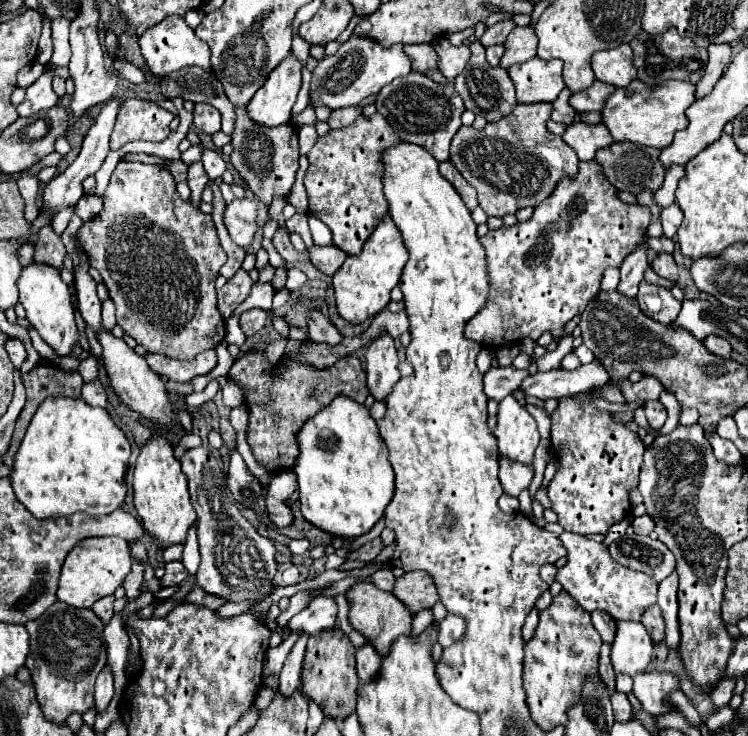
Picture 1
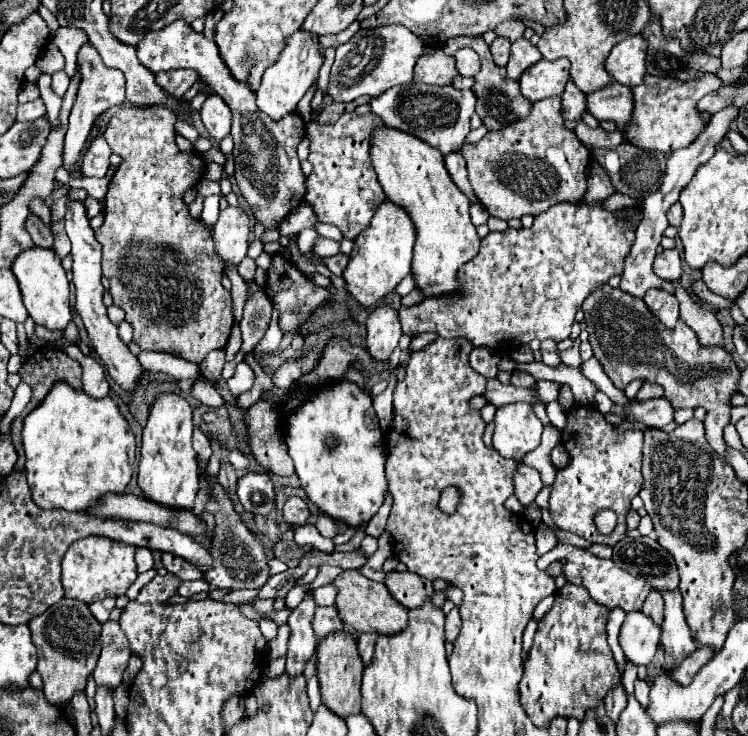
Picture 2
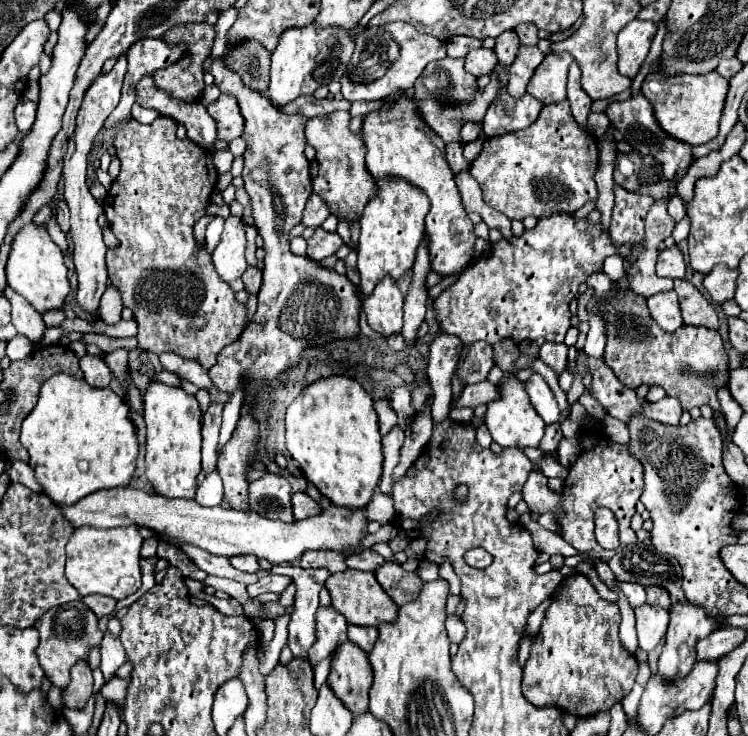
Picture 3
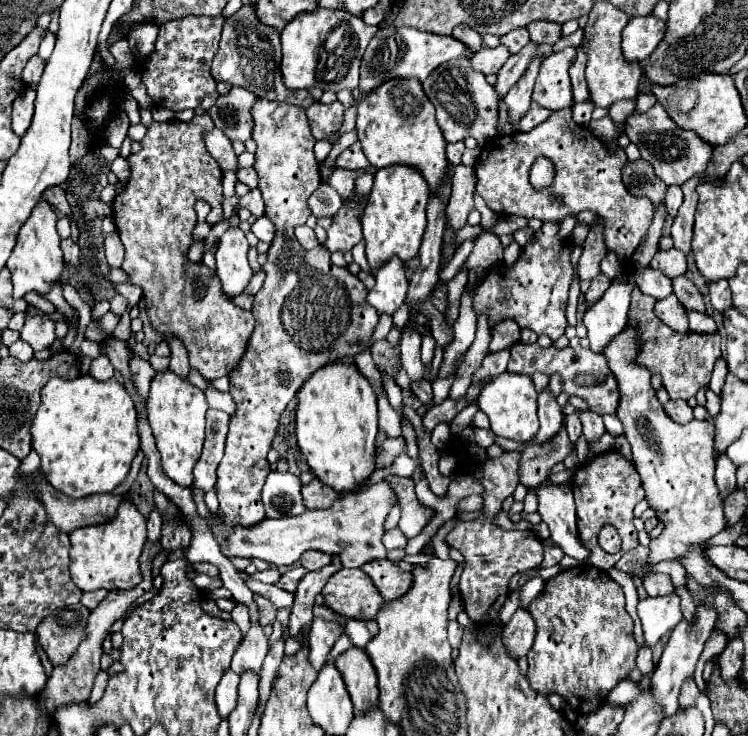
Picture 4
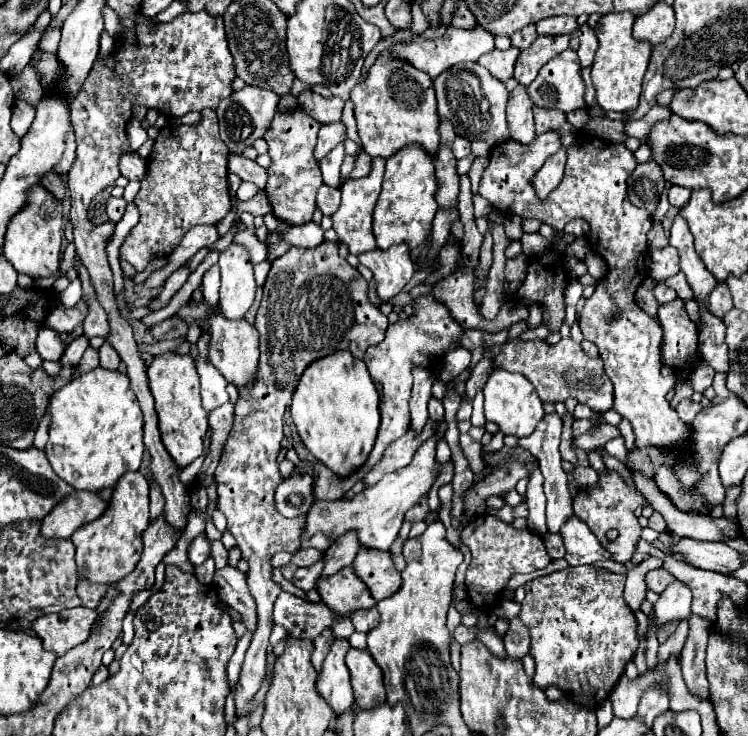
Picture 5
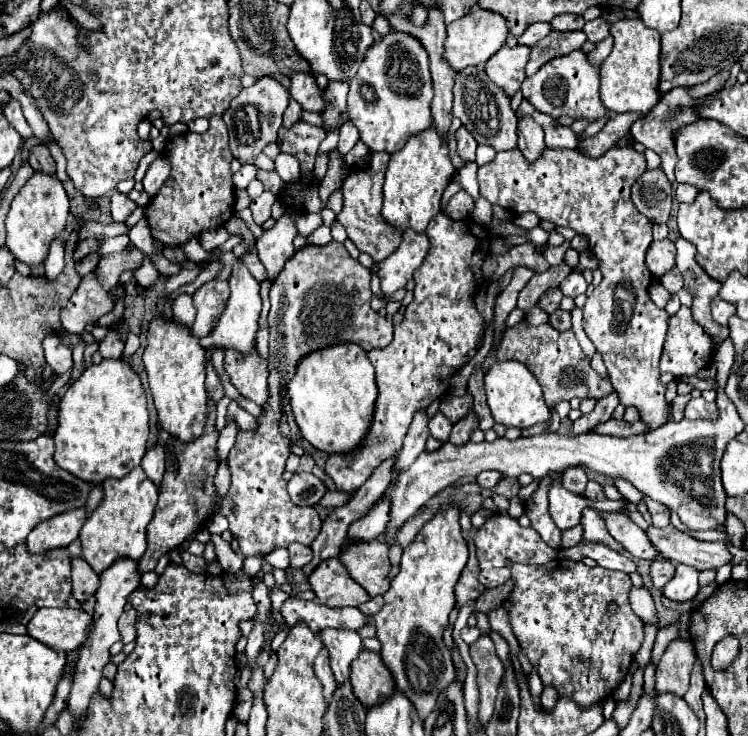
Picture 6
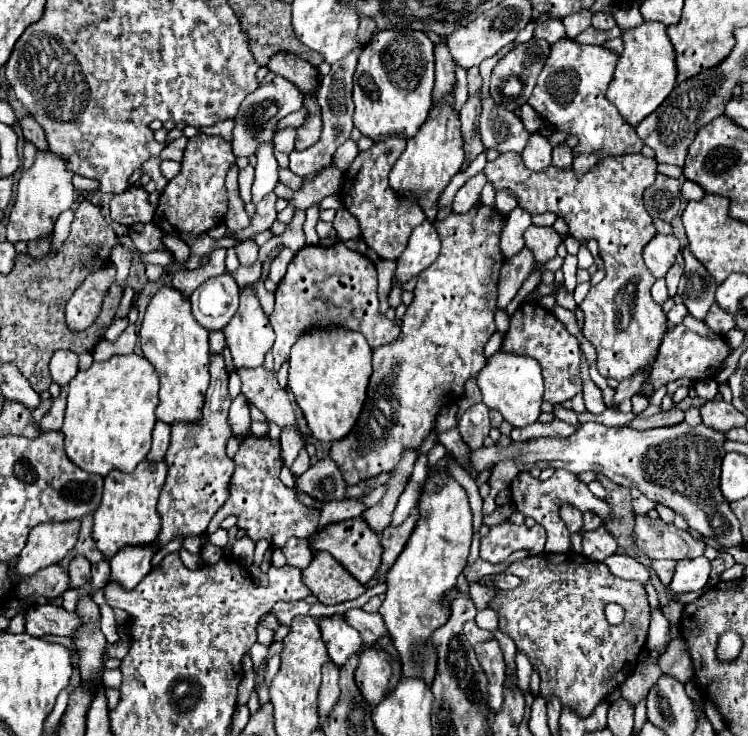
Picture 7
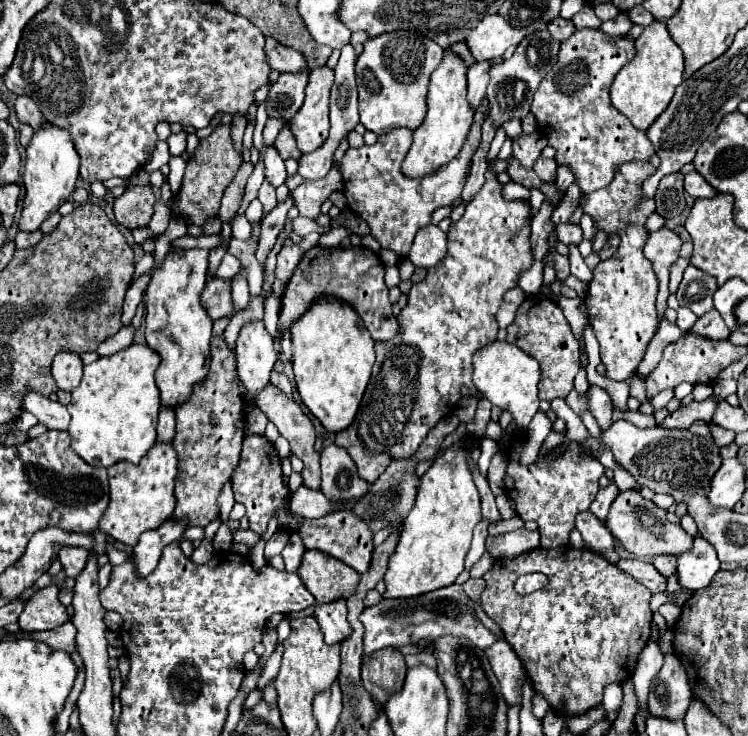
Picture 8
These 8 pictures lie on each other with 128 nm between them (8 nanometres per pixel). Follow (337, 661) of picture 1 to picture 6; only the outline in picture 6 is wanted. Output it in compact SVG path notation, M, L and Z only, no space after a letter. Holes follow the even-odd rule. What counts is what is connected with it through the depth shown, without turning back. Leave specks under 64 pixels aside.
M366 648L350 666L350 682L356 698L366 708L380 704L380 700L386 700L396 692L394 676L386 664L382 664L382 656Z

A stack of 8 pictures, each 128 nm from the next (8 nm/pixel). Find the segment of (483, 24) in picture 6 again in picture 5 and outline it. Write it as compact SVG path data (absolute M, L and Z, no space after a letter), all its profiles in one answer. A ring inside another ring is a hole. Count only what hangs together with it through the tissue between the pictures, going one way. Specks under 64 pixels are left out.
M476 24L474 28L468 28L468 30L456 28L456 26L448 26L444 36L440 36L436 40L428 40L428 38L416 36L416 38L410 38L408 42L394 44L390 50L394 52L394 56L412 62L416 68L420 68L426 74L430 74L432 78L436 78L438 74L442 74L444 70L452 68L458 62L478 62L478 58L482 54L494 50L494 34L484 30L480 24Z

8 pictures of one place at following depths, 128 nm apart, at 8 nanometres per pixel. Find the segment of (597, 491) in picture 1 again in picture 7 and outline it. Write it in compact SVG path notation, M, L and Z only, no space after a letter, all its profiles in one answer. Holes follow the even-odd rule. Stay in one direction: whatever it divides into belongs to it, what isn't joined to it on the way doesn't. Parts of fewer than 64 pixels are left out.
M602 526L598 530L584 532L584 556L594 562L604 562L608 556L616 554L616 540L610 536L610 532Z

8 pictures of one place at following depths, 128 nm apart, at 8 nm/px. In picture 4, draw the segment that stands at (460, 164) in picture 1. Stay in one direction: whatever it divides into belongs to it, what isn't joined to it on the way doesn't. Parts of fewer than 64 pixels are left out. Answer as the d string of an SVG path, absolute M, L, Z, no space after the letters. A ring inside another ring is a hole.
M564 108L554 112L544 124L540 124L540 128L532 132L516 132L490 140L476 164L476 192L498 216L514 214L544 222L562 222L582 210L592 210L604 220L604 244L608 252L614 252L624 272L628 272L632 270L630 258L644 240L652 222L654 204L626 192L622 182L622 168L626 162L628 158L624 150L608 150L608 146L592 136L588 128L572 122L572 110ZM538 156L552 158L556 164L556 182L542 192L534 192L528 182L528 170Z

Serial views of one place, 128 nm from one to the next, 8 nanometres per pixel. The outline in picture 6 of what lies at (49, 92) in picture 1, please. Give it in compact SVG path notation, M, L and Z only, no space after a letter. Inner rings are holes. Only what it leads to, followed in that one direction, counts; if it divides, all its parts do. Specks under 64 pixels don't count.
M12 98L12 100L4 102L4 104L2 104L2 112L4 112L6 120L12 124L12 128L18 130L20 136L24 136L24 140L26 140L28 136L32 136L32 130L30 130L28 122L26 122L26 118L24 118L24 114L22 114L22 106L20 106L18 100Z

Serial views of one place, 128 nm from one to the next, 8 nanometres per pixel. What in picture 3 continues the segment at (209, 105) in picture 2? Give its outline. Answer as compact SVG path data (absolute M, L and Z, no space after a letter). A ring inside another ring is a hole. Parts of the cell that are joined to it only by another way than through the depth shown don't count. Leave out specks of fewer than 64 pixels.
M220 94L220 98L208 106L208 114L218 124L220 140L230 142L230 140L242 136L242 132L244 132L244 116L240 116L240 106L238 106L234 96ZM215 150L212 152L214 166L219 174L230 171L234 155L228 150Z

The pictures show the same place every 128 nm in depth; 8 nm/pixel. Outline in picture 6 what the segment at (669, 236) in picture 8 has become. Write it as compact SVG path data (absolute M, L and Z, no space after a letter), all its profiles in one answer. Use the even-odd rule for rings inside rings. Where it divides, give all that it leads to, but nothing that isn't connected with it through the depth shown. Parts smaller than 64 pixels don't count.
M666 238L650 244L646 252L646 266L654 276L662 276L674 266L674 258L676 258L676 246L672 240Z

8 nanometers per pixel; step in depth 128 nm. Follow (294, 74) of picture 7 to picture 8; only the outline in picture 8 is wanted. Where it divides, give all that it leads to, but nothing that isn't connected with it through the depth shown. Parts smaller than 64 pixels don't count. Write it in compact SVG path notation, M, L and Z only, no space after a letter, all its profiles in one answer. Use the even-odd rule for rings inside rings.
M266 38L266 46L264 46L264 52L266 52L266 62L272 70L278 70L278 72L300 72L300 70L306 70L306 64L304 64L304 56L300 56L300 52L288 48L288 46L282 46L278 40L274 38Z

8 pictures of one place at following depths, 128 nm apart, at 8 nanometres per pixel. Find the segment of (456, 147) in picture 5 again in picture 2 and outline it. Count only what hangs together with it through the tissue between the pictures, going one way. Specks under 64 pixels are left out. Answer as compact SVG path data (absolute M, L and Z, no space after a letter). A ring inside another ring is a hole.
M450 152L450 154L446 154L444 162L446 162L446 170L448 170L450 178L454 180L454 184L456 184L456 186L470 198L470 202L474 204L476 198L474 198L472 186L468 184L468 176L466 176L466 160L464 160L464 156L462 156L460 152Z

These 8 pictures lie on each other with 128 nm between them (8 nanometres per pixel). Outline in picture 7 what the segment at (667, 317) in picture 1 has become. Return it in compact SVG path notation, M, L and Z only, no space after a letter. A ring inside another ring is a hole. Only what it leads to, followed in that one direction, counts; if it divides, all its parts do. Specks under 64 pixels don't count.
M686 316L684 324L678 324L674 328L670 328L664 334L664 340L658 348L658 358L652 366L650 372L650 384L654 388L654 392L662 386L666 386L672 380L680 380L680 378L688 378L688 380L710 380L716 376L716 372L720 370L722 362L732 354L732 348L728 346L728 342L722 336L716 336L714 332L708 332L706 324L696 320L694 316Z

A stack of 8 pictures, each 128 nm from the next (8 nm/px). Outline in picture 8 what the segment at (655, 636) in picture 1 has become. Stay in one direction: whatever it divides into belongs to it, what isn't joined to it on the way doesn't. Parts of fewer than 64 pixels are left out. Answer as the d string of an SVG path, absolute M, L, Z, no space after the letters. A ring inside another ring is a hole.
M672 554L654 556L654 558L652 558L652 564L654 564L656 570L658 570L662 576L666 576L666 578L676 572L676 556L672 556Z

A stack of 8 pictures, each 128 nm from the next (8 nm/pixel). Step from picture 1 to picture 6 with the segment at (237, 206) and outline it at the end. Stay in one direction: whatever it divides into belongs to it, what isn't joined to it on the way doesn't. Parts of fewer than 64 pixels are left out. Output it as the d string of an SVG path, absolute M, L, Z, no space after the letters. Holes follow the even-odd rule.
M240 260L234 264L234 270L232 270L232 276L228 278L228 282L230 282L228 306L226 306L224 314L220 316L212 334L200 339L200 345L204 348L224 346L224 348L238 350L240 354L246 356L256 350L256 332L258 332L258 318L260 318L260 308L262 308L260 282L250 274L250 270Z

